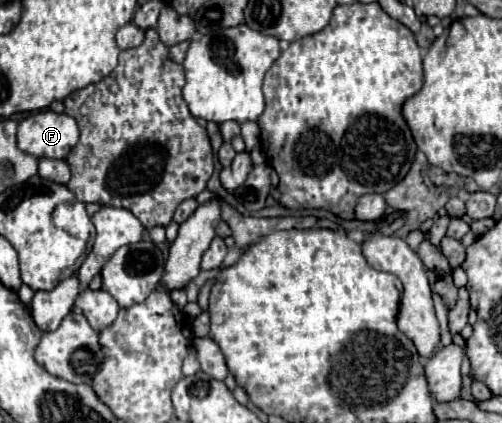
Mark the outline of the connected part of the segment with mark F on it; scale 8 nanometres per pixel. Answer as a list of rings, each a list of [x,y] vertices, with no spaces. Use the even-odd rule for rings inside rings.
[[[39,111],[19,123],[17,145],[35,157],[65,159],[79,143],[79,129],[73,117],[65,113]]]

